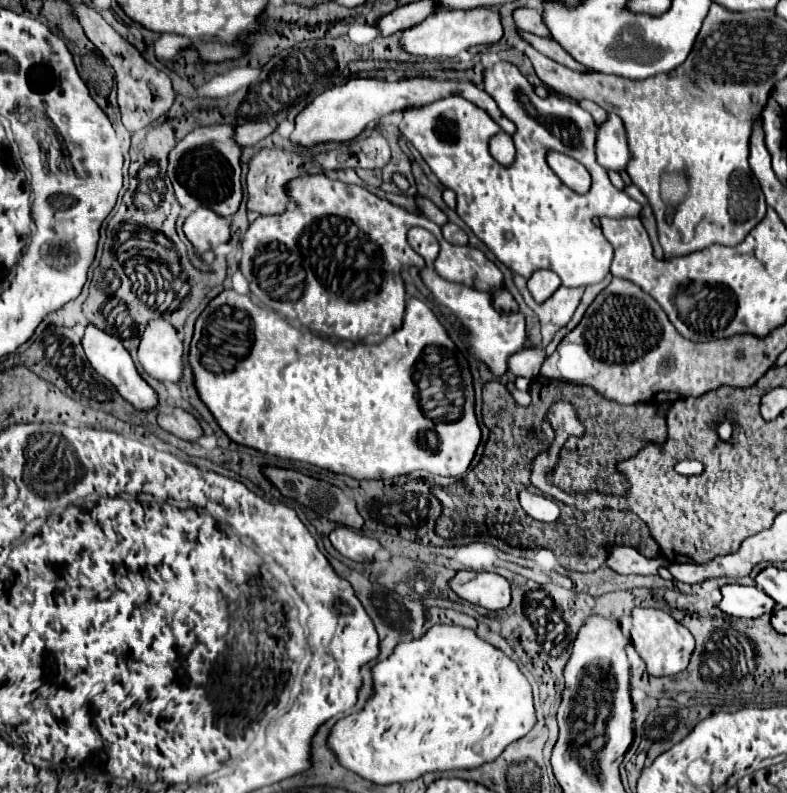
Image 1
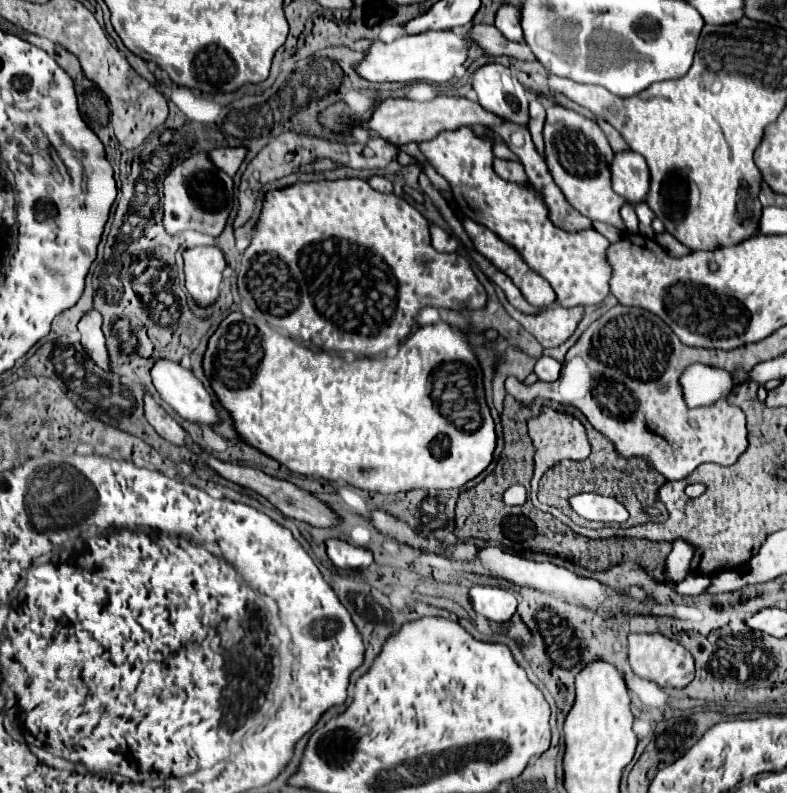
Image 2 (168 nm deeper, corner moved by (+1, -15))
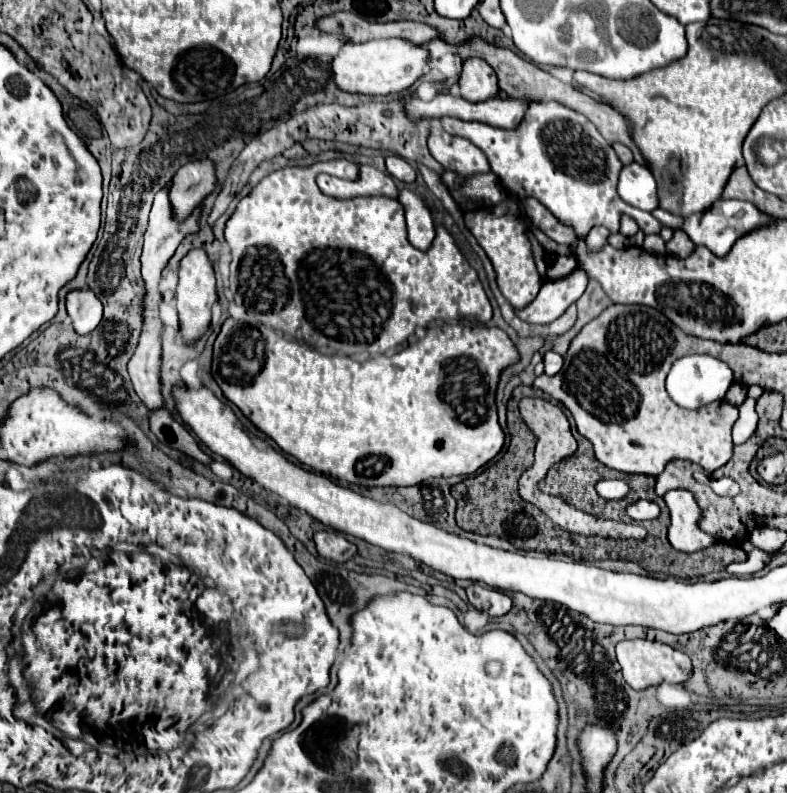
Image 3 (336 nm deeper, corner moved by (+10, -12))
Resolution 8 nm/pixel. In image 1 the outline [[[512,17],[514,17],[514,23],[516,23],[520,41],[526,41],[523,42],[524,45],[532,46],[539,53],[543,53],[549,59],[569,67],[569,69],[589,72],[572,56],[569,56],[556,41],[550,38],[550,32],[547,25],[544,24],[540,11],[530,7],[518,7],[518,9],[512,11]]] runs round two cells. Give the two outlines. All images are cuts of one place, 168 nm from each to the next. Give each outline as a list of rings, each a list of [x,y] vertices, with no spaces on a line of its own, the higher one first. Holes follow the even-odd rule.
[[[518,7],[518,9],[512,11],[512,17],[514,17],[517,30],[550,38],[550,32],[548,31],[547,25],[544,24],[540,11],[536,11],[536,9],[531,9],[530,7]]]
[[[518,30],[517,32],[520,36],[520,41],[526,41],[523,42],[524,45],[532,46],[533,49],[536,49],[539,53],[543,53],[543,55],[546,55],[549,59],[556,61],[556,63],[560,63],[560,65],[569,67],[569,69],[572,70],[589,72],[583,65],[576,62],[572,56],[569,56],[553,39],[533,35],[533,33],[522,32],[522,30]]]

